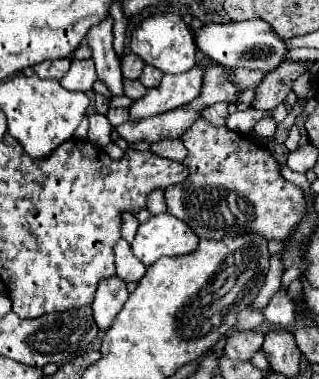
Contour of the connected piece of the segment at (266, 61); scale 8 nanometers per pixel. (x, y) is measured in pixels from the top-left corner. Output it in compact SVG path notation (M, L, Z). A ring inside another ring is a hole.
M244 20L228 24L204 24L194 30L196 48L212 62L226 68L248 68L248 70L274 70L282 64L284 52L288 50L284 40L274 34L274 30L262 20Z

